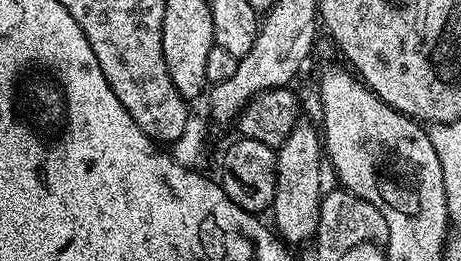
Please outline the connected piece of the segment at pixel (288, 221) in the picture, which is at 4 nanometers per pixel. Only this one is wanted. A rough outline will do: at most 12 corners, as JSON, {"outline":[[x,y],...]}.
{"outline":[[307,122],[276,152],[270,217],[287,245],[318,230],[321,133]]}

